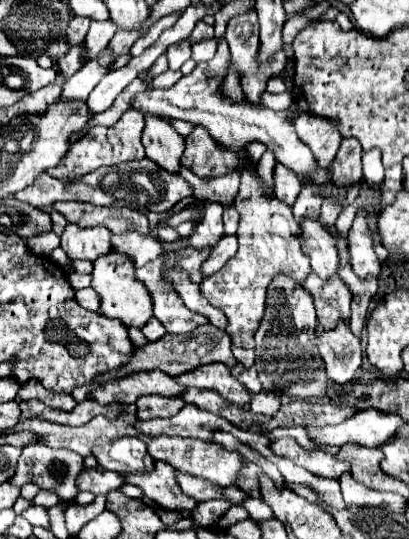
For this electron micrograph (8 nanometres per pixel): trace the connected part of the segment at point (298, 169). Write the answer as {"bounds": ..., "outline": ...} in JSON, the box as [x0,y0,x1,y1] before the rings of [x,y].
{"bounds":[133,39,343,195],"outline":[[[219,39],[217,41],[217,55],[207,61],[207,63],[199,63],[189,75],[183,75],[173,87],[169,89],[153,89],[151,93],[139,93],[135,95],[133,99],[133,107],[143,111],[147,109],[147,113],[159,113],[161,117],[171,117],[171,119],[183,119],[183,121],[189,121],[193,125],[203,125],[207,127],[207,131],[217,139],[217,141],[223,141],[225,145],[247,145],[249,141],[261,141],[265,143],[277,157],[279,163],[291,167],[301,181],[305,181],[307,185],[319,185],[319,189],[323,189],[323,195],[343,195],[343,189],[341,187],[335,187],[331,185],[329,177],[327,177],[327,171],[325,169],[317,169],[315,165],[315,159],[313,159],[313,153],[311,149],[297,137],[295,133],[295,125],[293,121],[289,119],[289,113],[287,111],[273,111],[273,109],[267,109],[267,107],[253,107],[249,101],[247,105],[231,105],[229,101],[223,101],[223,97],[219,97],[219,81],[223,81],[223,69],[227,69],[227,61],[231,61],[231,53],[229,53],[229,46],[225,39]]]}

